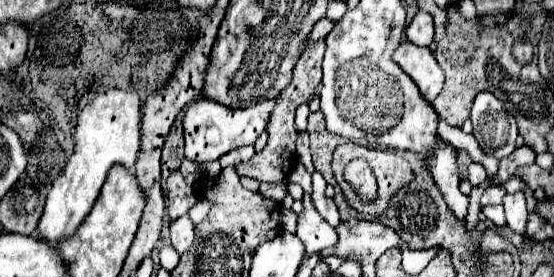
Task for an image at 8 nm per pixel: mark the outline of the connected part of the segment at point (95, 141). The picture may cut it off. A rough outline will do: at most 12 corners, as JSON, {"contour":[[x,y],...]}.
{"contour":[[111,88],[81,110],[47,194],[43,240],[69,238],[109,168],[139,152],[141,100]]}

